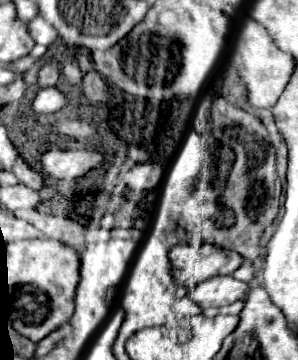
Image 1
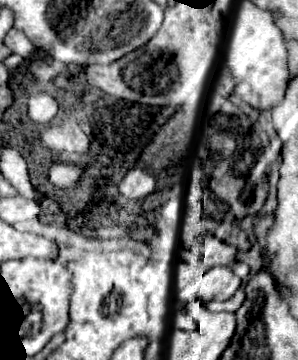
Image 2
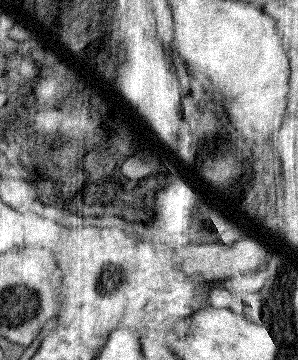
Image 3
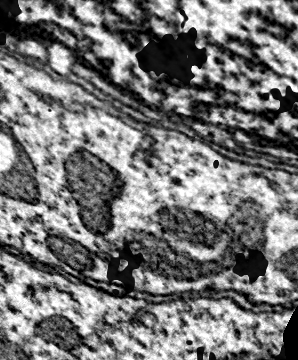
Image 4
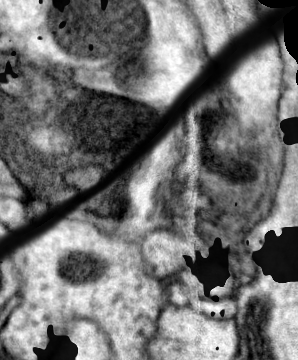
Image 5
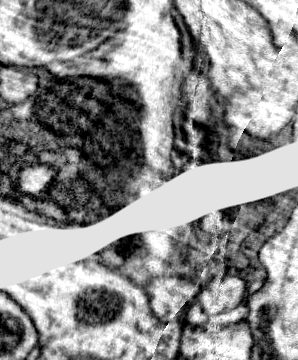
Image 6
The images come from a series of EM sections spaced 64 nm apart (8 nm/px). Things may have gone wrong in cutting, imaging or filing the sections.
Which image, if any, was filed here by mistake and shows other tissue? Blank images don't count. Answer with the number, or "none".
4

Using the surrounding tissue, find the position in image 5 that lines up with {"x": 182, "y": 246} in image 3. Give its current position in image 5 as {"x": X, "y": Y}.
{"x": 149, "y": 232}

